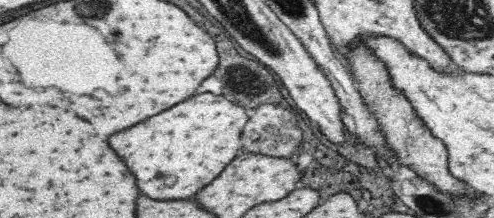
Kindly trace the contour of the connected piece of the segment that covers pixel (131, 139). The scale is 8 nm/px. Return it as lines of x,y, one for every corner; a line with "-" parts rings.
196,94
170,110
164,110
162,114
148,118
146,122
140,122
138,126
132,126
130,130
122,130
108,138
112,150
126,162
126,166
136,176
138,188
144,196
150,196
154,200
182,200
188,196
194,196
196,190
208,186
230,162
236,158
236,152
242,148
242,130
248,122
248,116
242,106
232,104
224,96
216,94

